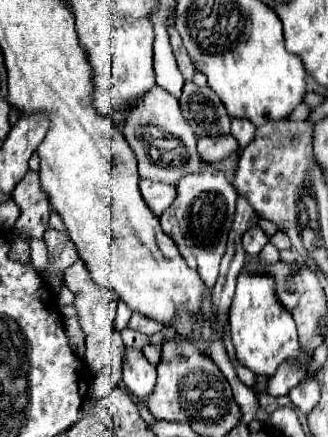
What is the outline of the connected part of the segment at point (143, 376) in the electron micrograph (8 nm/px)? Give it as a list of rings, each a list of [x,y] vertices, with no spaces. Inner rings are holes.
[[[125,351],[123,355],[123,383],[139,399],[147,401],[155,391],[155,367],[139,351]]]

